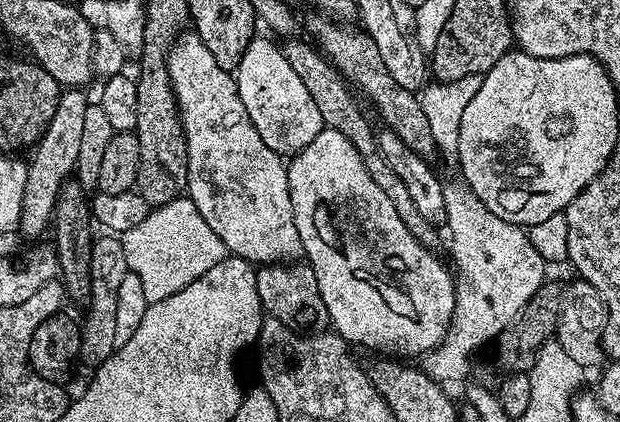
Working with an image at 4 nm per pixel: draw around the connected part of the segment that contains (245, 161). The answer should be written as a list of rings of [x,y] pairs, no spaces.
[[[193,31],[180,33],[178,39],[175,40],[175,46],[169,51],[167,56],[167,66],[169,67],[171,86],[179,104],[179,118],[183,124],[185,143],[187,144],[187,187],[185,193],[197,207],[197,211],[201,211],[201,219],[205,219],[205,223],[209,223],[209,227],[213,227],[217,239],[221,239],[221,243],[225,243],[228,254],[245,259],[256,266],[262,267],[272,263],[291,263],[296,259],[302,258],[303,244],[297,235],[297,223],[295,222],[293,203],[289,195],[287,165],[284,158],[278,153],[269,151],[269,146],[261,140],[261,135],[257,135],[257,127],[253,127],[253,119],[249,119],[249,111],[245,111],[245,103],[241,103],[239,98],[237,83],[232,70],[221,67],[217,63],[217,59],[213,59],[213,55],[209,52],[209,47],[205,47],[205,43],[201,43],[201,39]]]

